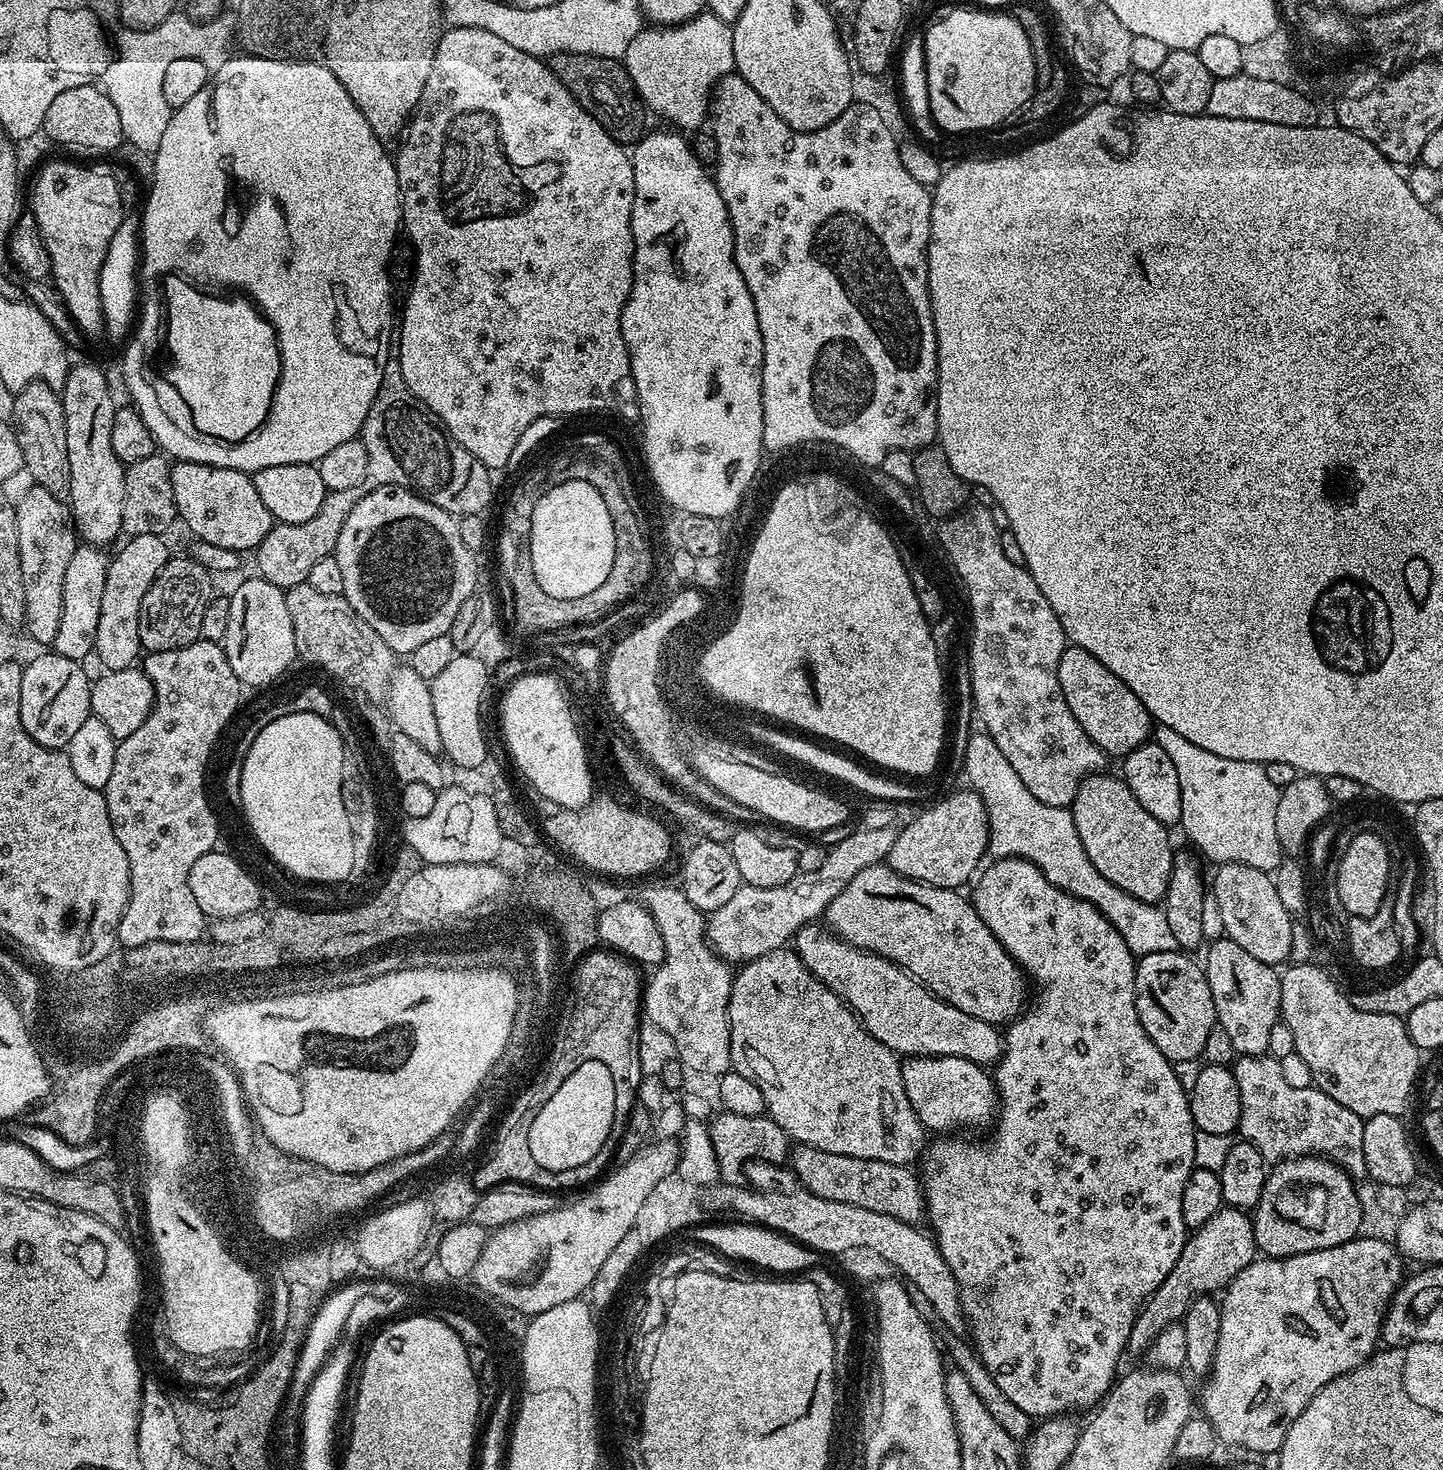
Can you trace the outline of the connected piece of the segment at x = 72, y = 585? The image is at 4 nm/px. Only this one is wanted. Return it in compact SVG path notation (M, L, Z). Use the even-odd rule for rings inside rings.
M96 546L77 547L74 558L70 558L70 566L66 566L66 578L62 581L62 622L58 622L58 634L54 634L51 651L65 658L86 661L87 656L93 655L98 634L98 614L102 610L102 586L106 586L106 570L109 557L103 556L101 549Z

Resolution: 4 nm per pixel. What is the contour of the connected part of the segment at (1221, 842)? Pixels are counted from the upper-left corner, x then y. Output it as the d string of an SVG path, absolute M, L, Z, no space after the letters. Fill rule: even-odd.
M1161 724L1155 725L1154 742L1166 750L1170 762L1174 762L1174 770L1178 770L1178 786L1182 786L1179 827L1188 831L1189 838L1201 852L1199 855L1205 861L1213 860L1216 866L1245 864L1269 874L1275 872L1282 859L1274 830L1280 789L1270 782L1264 765L1218 758L1218 754L1194 746L1194 742Z

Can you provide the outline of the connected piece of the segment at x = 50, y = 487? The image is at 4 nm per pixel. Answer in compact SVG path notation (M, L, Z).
M37 382L15 393L15 398L10 420L16 429L18 446L22 446L26 472L46 491L63 493L68 486L70 462L66 454L66 418L61 393L49 384Z

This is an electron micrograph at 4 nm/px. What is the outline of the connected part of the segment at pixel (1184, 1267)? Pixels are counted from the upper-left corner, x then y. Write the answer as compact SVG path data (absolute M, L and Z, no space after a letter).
M1220 1208L1218 1214L1210 1218L1210 1222L1195 1229L1185 1239L1182 1254L1178 1254L1178 1262L1174 1262L1174 1270L1166 1274L1162 1286L1154 1290L1154 1294L1140 1309L1130 1330L1127 1351L1147 1353L1152 1341L1164 1328L1183 1321L1186 1310L1199 1296L1216 1294L1216 1291L1219 1293L1227 1289L1235 1276L1242 1274L1242 1270L1246 1270L1246 1266L1250 1266L1257 1256L1253 1217L1238 1208Z

